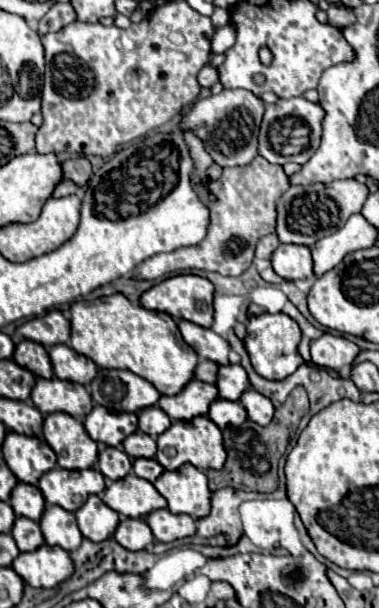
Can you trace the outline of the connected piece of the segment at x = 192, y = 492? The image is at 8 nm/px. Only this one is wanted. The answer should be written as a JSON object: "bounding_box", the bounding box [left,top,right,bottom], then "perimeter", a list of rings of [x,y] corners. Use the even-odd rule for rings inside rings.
{"bounding_box":[153,465,211,521],"perimeter":[[[183,465],[177,471],[165,471],[153,485],[167,499],[171,513],[185,513],[195,521],[209,515],[211,491],[201,469]]]}

